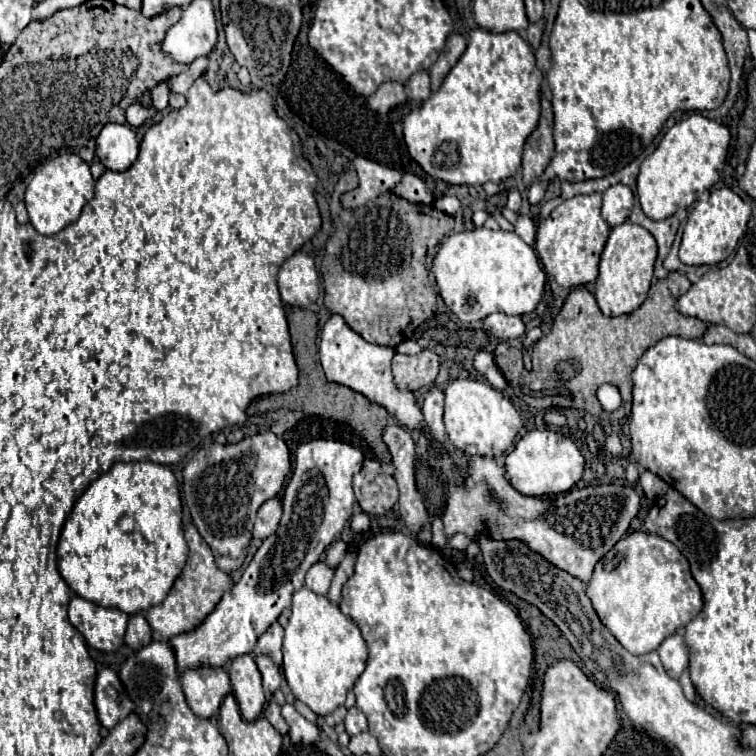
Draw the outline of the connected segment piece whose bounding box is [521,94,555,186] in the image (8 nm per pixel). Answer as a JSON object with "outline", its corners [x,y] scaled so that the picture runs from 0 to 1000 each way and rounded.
{"outline":[[[716,124],[716,156],[713,156],[713,167],[708,169],[708,175],[697,183],[694,196],[692,196],[692,217],[689,217],[689,230],[692,230],[692,241],[694,246],[700,246],[708,235],[716,233],[716,228],[721,225],[721,220],[726,217],[726,212],[731,209],[731,146],[729,146],[729,135],[721,130],[721,124]]]}

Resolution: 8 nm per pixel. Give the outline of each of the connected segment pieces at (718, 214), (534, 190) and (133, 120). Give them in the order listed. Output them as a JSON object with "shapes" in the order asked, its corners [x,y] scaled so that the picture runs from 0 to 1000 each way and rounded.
{"shapes":[[[[964,249],[943,251],[938,265],[925,265],[911,280],[903,317],[898,325],[898,344],[911,352],[956,347],[976,327],[979,316],[988,306],[991,288],[993,272],[980,259],[975,259]]],[[[709,239],[704,242],[697,253],[697,263],[701,270],[708,271],[718,265],[720,257],[721,247],[716,242]]],[[[184,135],[181,138],[173,138],[168,143],[168,161],[173,167],[183,169],[198,156],[200,153],[198,149],[194,149],[194,143],[189,143]]]]}

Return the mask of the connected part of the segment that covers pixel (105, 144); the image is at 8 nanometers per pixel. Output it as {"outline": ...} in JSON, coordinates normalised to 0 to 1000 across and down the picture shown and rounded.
{"outline":[[[144,161],[128,180],[128,206],[142,225],[168,225],[184,204],[184,183],[168,164]]]}

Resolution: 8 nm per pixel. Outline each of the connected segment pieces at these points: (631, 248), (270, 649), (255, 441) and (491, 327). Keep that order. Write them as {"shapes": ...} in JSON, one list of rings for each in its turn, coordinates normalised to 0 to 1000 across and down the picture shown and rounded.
{"shapes":[[[[824,294],[821,299],[808,302],[808,310],[800,320],[795,336],[792,365],[787,373],[787,394],[800,418],[824,418],[843,410],[858,386],[864,368],[864,349],[869,341],[869,320],[864,312],[837,294]]],[[[364,823],[364,825],[358,825],[356,833],[340,847],[337,862],[340,862],[340,865],[353,865],[353,868],[358,868],[358,872],[366,881],[373,881],[373,851],[374,828],[372,828],[369,823]]],[[[358,569],[327,577],[313,587],[279,585],[269,590],[242,619],[242,653],[255,693],[266,712],[279,722],[287,749],[308,757],[321,749],[324,728],[332,717],[332,693],[351,661],[369,656],[380,627],[385,624],[385,603],[380,587]]],[[[647,415],[642,423],[642,439],[663,447],[663,450],[676,450],[676,447],[692,447],[694,444],[694,429],[687,418],[671,418],[671,415]]]]}

